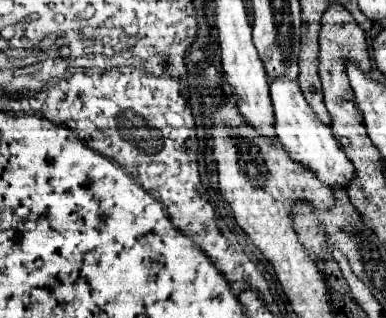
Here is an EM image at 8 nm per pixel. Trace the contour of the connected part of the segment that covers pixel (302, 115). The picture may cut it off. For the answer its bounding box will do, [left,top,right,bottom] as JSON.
[271,78,355,186]

